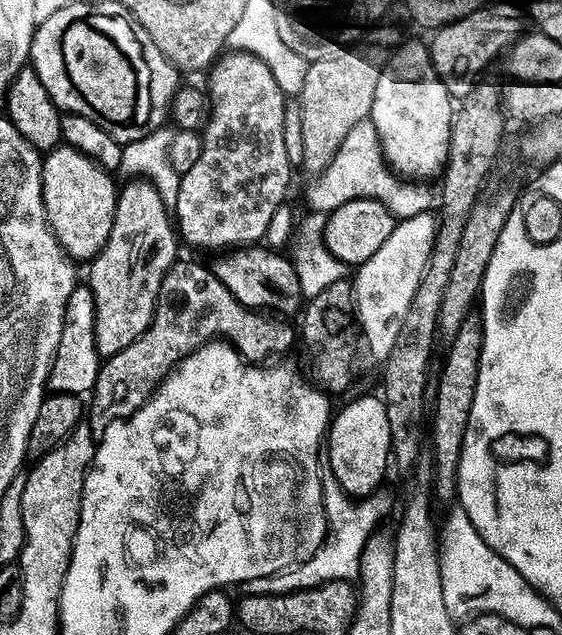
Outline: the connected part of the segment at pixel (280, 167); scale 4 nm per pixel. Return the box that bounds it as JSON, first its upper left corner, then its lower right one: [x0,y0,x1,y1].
[174,50,294,252]

